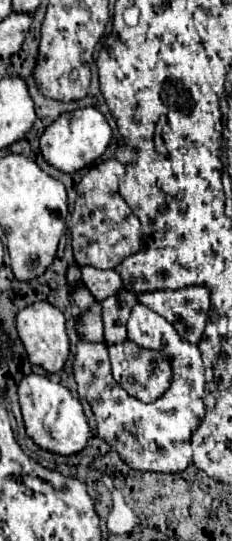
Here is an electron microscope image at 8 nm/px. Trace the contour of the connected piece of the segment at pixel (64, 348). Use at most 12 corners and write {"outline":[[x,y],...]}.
{"outline":[[46,301],[22,309],[30,363],[58,373],[70,355],[64,313]]}

